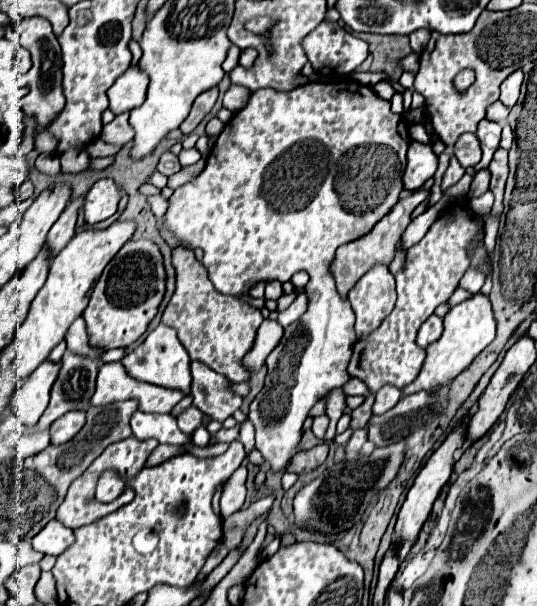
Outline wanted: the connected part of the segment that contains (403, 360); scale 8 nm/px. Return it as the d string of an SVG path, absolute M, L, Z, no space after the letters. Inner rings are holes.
M461 200L451 204L447 212L441 214L441 218L429 228L427 236L407 250L407 262L403 272L395 276L397 304L369 338L359 340L355 344L355 348L363 350L353 350L353 358L347 368L351 376L361 378L373 392L377 392L385 384L403 390L415 380L419 368L423 366L423 356L427 356L427 352L415 344L415 334L419 326L433 314L433 310L439 304L447 302L449 296L455 292L461 276L469 268L467 248L475 246L475 242L479 240L479 228L481 226L477 222L477 216L469 210L467 200Z

